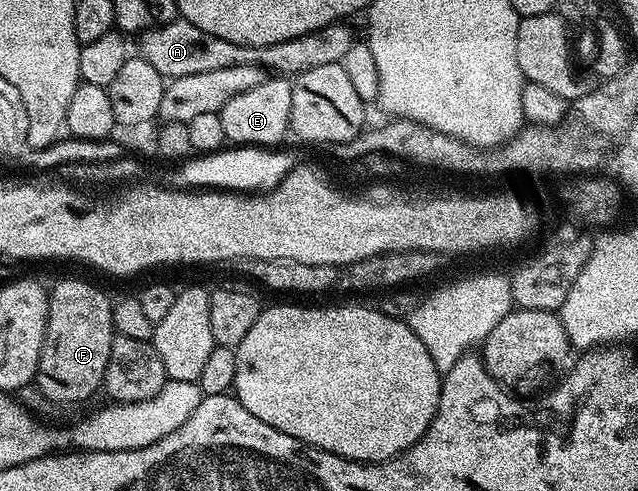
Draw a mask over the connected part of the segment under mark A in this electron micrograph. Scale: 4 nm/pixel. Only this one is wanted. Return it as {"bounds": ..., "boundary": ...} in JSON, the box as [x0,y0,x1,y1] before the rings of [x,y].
{"bounds":[139,16,355,80],"boundary":[[[178,16],[140,35],[139,56],[147,60],[147,64],[151,64],[151,68],[155,68],[155,72],[159,72],[166,80],[192,76],[194,72],[211,72],[214,68],[231,68],[239,64],[259,66],[277,76],[296,76],[323,64],[341,63],[343,56],[347,56],[347,48],[351,48],[355,41],[349,25],[345,20],[333,22],[321,30],[270,46],[236,46],[231,44],[231,40],[219,40],[219,36],[211,36],[203,32],[203,28],[195,28],[195,24]]]}

